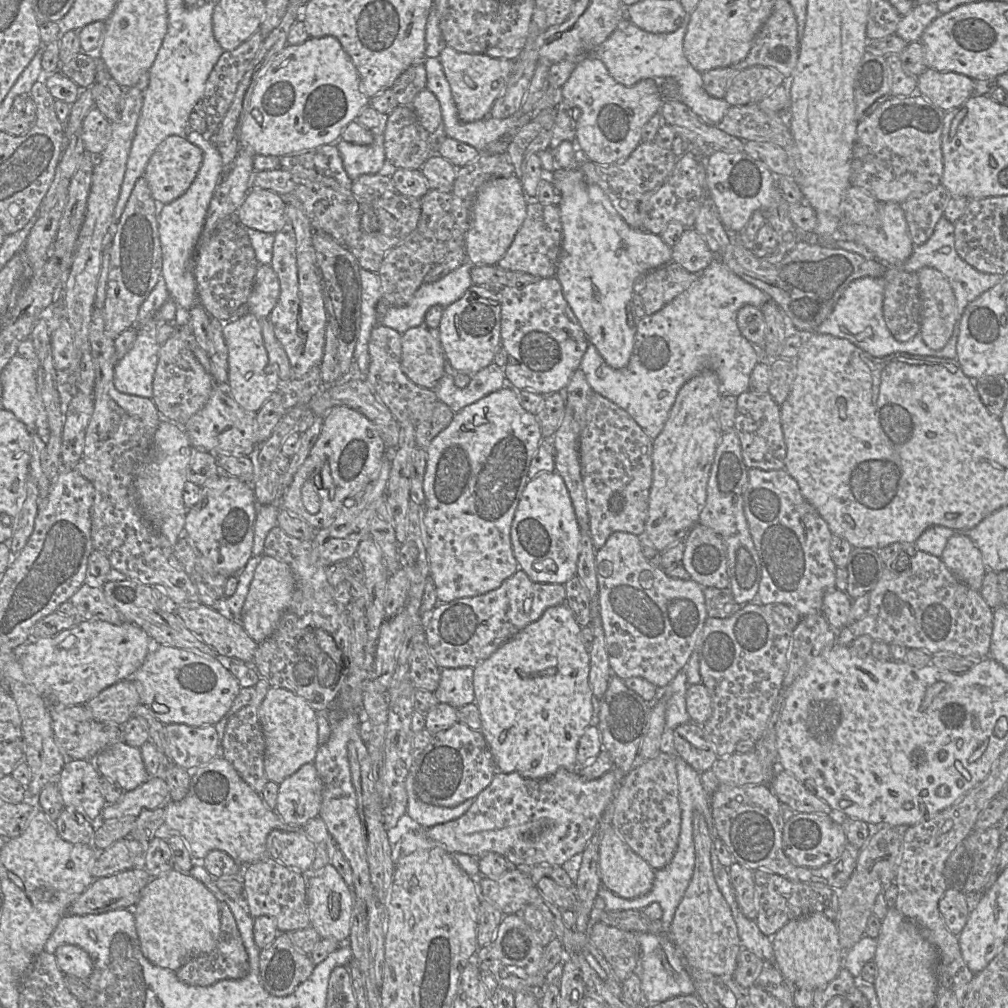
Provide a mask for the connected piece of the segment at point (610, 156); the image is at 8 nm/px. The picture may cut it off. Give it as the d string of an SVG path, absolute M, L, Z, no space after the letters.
M598 56L581 59L562 86L563 99L578 109L575 142L588 160L610 165L626 159L641 143L644 125L660 112L664 99L654 79L633 86L618 83Z

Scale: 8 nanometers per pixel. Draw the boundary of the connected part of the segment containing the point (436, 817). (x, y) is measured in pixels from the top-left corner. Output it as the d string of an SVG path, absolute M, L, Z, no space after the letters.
M413 775L405 781L408 795L407 815L419 826L430 828L460 818L472 806L475 799L468 799L454 807L435 806L422 802L415 794Z

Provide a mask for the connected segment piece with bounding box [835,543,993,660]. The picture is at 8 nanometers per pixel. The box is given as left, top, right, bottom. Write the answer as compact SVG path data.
M914 544L891 545L879 554L883 561L882 575L869 593L869 608L861 619L850 622L836 632L835 645L849 646L859 636L867 635L873 640L886 644L902 644L906 648L917 648L931 655L953 653L977 660L989 657L993 629L993 610L982 598L979 591L973 590L960 581L944 564L941 557L920 551Z

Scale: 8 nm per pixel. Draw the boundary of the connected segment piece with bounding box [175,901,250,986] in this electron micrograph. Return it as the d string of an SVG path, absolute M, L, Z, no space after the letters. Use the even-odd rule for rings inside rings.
M218 901L220 933L215 947L207 954L195 957L176 972L177 978L187 985L209 986L224 979L242 979L250 970L249 957L244 947L235 918L223 901Z

